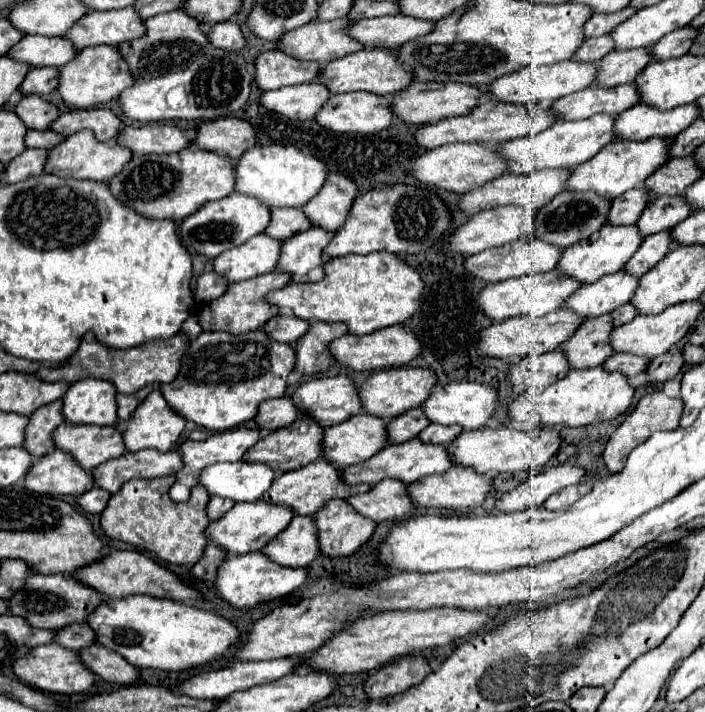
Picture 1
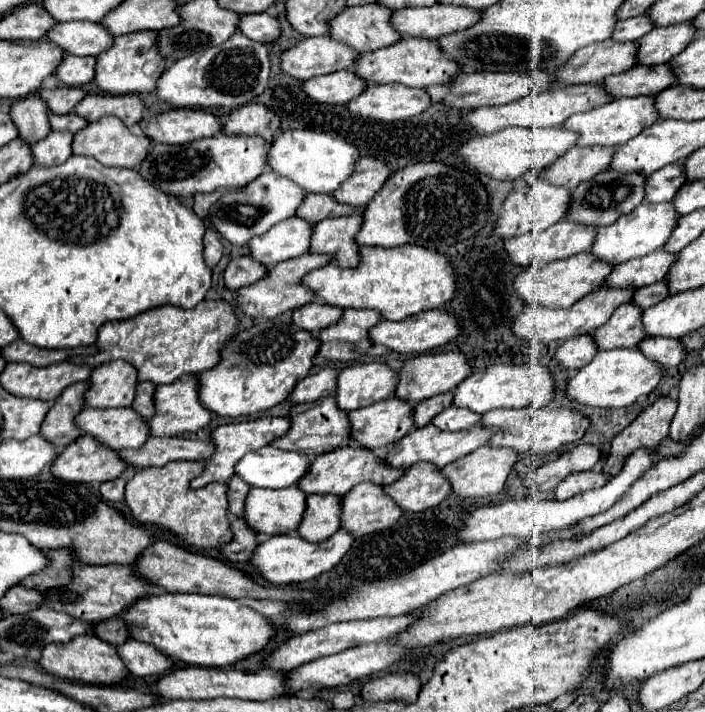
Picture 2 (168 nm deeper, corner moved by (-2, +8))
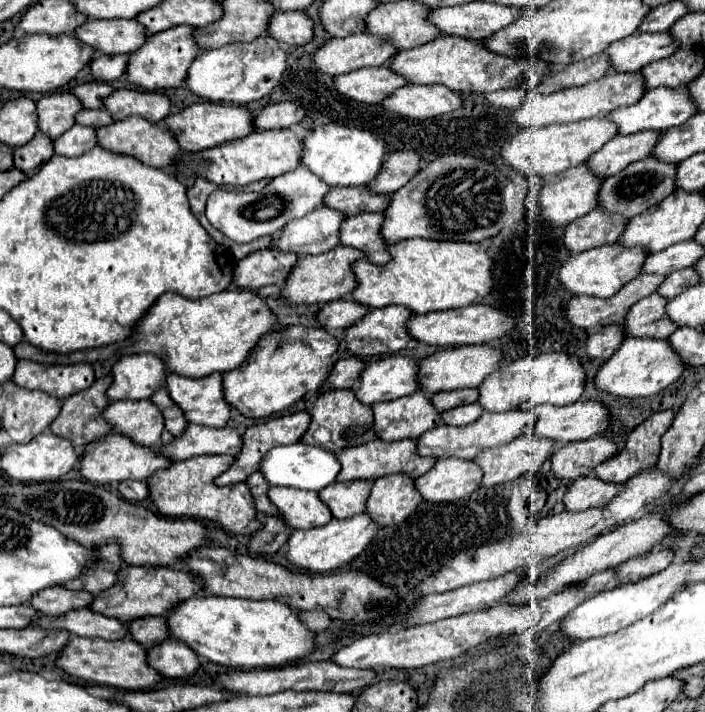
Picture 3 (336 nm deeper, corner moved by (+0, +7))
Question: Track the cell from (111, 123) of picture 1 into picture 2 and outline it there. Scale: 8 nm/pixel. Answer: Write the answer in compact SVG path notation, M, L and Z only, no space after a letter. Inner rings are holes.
M87 95L83 103L75 107L75 113L87 121L115 115L127 127L135 127L143 119L145 109L145 103L137 95Z

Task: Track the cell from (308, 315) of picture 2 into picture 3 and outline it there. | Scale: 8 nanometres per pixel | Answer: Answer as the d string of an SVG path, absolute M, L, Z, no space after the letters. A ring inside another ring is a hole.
M333 300L327 302L317 312L317 322L325 330L333 328L349 328L353 326L369 308L361 308L361 304L353 304L353 300Z

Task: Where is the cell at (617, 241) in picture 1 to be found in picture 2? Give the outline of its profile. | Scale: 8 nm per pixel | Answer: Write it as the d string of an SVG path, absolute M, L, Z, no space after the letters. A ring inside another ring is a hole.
M667 201L667 203L641 203L633 213L619 217L613 225L599 227L597 241L591 249L591 253L595 253L599 259L613 263L613 265L635 259L635 257L649 255L649 253L663 247L663 243L667 241L667 235L671 235L677 221L679 221L679 215L675 215L675 207L671 207L671 201Z

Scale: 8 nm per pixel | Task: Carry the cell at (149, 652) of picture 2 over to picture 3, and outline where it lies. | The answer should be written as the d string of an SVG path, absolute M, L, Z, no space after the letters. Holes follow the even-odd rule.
M165 640L147 650L147 664L165 678L181 678L193 674L199 660L189 646L175 640Z

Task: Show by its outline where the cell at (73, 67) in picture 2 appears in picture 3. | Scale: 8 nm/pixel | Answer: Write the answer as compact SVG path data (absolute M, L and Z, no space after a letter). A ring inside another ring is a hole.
M101 54L89 62L89 74L101 82L113 82L113 80L119 80L123 76L125 64L127 64L125 54L119 54L119 56Z

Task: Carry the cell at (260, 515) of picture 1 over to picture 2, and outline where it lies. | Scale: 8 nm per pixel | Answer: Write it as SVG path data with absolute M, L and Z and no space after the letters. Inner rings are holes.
M299 487L251 489L245 501L245 521L259 535L297 531L305 513L305 493Z

